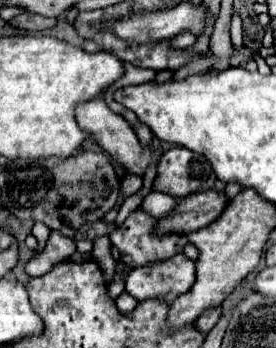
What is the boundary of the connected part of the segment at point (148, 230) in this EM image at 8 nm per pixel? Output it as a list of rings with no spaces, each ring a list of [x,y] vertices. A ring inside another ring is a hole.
[[[134,210],[112,234],[110,242],[120,252],[122,260],[130,266],[150,264],[150,260],[162,260],[166,256],[182,252],[188,244],[184,234],[168,234],[164,238],[152,236],[156,218],[142,210]]]

